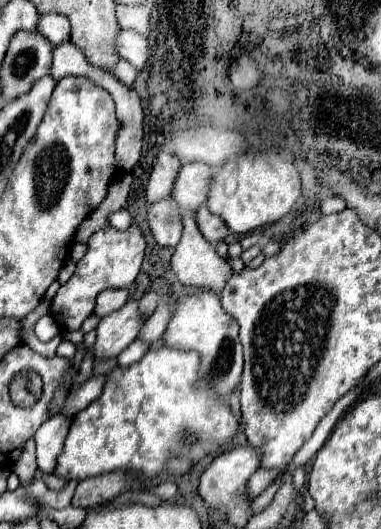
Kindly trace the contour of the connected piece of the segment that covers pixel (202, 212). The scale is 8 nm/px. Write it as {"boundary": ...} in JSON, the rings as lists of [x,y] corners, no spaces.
{"boundary":[[[201,206],[201,208],[199,208],[199,212],[197,212],[197,224],[199,224],[199,228],[201,228],[201,234],[203,234],[211,244],[221,242],[221,240],[229,234],[229,228],[227,228],[225,222],[221,220],[221,216],[211,214],[207,206]]]}

